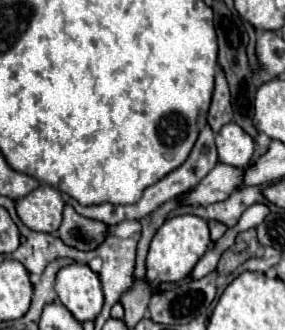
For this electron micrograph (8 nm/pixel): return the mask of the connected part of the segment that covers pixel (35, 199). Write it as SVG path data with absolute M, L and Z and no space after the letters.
M42 184L28 196L16 200L16 212L20 220L36 232L58 234L58 224L62 224L64 200L58 190Z

